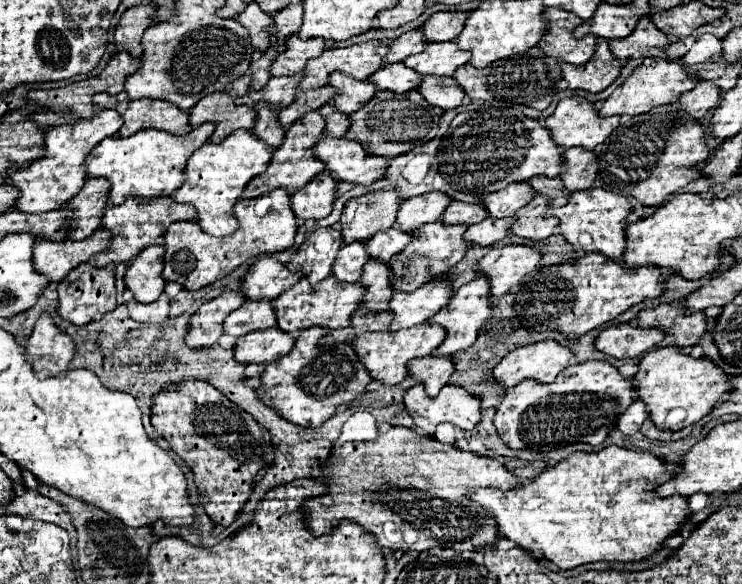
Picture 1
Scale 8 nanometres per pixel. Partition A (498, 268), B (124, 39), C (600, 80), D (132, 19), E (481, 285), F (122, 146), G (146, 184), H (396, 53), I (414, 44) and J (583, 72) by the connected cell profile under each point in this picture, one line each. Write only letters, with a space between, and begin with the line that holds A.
A
B D
C J
E
F G
H I

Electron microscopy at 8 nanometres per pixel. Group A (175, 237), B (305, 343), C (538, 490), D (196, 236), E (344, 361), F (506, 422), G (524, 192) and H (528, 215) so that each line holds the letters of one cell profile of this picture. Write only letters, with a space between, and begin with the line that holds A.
A D
B E
C
F
G
H

